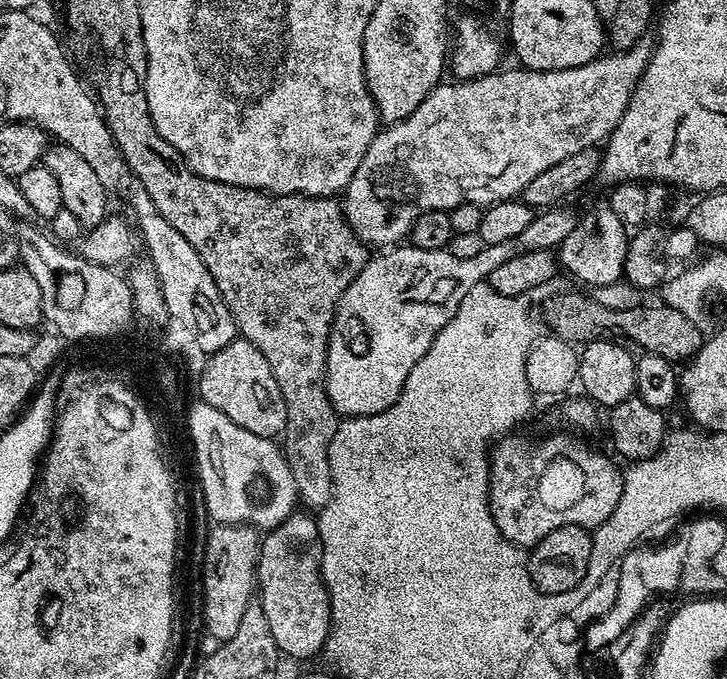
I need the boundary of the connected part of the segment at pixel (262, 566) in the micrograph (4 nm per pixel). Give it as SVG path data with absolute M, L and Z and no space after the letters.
M294 510L278 527L271 529L259 541L259 559L255 569L255 579L258 581L258 602L266 614L270 634L274 634L274 642L285 657L293 656L296 660L308 660L311 656L319 657L324 647L324 640L328 637L330 602L320 573L321 562L320 525L317 517L307 511Z

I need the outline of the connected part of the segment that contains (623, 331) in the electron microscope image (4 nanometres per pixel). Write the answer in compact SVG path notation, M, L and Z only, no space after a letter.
M568 292L557 295L547 301L548 309L544 320L548 323L547 331L562 338L567 344L583 346L591 340L609 340L622 346L628 352L649 356L658 354L673 362L687 362L706 339L701 325L690 322L686 314L678 314L669 304L655 302L644 304L641 308L611 308L592 296L583 296L580 292Z

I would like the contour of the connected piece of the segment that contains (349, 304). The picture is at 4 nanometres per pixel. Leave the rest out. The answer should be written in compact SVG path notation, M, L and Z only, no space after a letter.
M553 206L539 214L533 215L530 226L520 231L517 236L507 242L485 244L482 251L474 254L474 258L454 258L447 250L422 250L411 246L392 246L381 256L373 255L368 264L346 286L342 298L336 307L336 317L332 320L332 329L328 335L328 361L324 371L324 389L332 403L332 409L341 417L369 416L378 414L394 402L402 394L402 386L406 378L410 378L410 370L418 366L418 362L430 350L434 338L454 318L462 298L470 294L472 287L487 281L488 276L502 262L510 262L510 258L518 258L518 254L526 254L534 250L556 250L570 234L574 223L574 215L568 206Z

